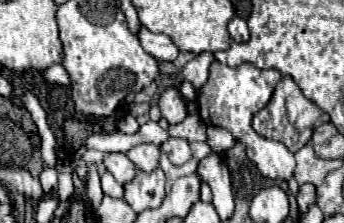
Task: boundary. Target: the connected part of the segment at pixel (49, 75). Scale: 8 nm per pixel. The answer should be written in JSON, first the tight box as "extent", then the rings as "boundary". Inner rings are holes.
{"extent":[43,64,71,86],"boundary":[[[55,64],[55,66],[47,68],[47,70],[43,72],[43,76],[45,76],[47,82],[61,84],[61,86],[71,86],[71,80],[69,80],[69,76],[67,76],[67,70],[65,70],[61,64]]]}

